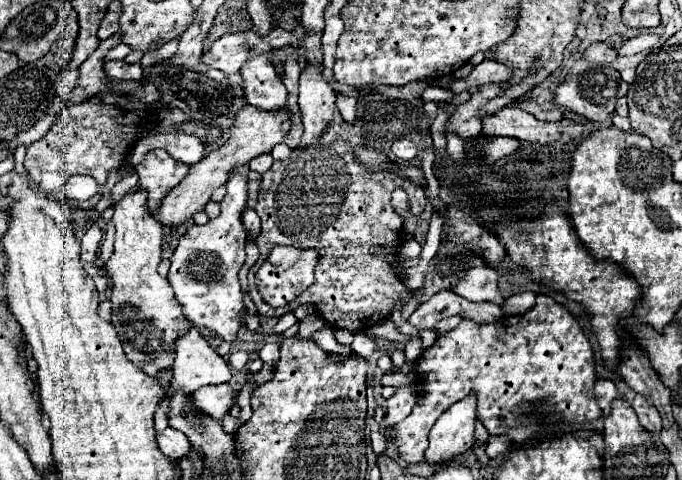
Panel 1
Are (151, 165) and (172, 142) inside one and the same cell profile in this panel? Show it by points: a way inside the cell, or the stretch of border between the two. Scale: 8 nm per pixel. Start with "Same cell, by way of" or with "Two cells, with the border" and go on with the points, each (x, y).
Two cells, with the border (134, 166), (137, 166), (149, 151), (158, 148), (167, 151), (173, 159), (189, 164)

